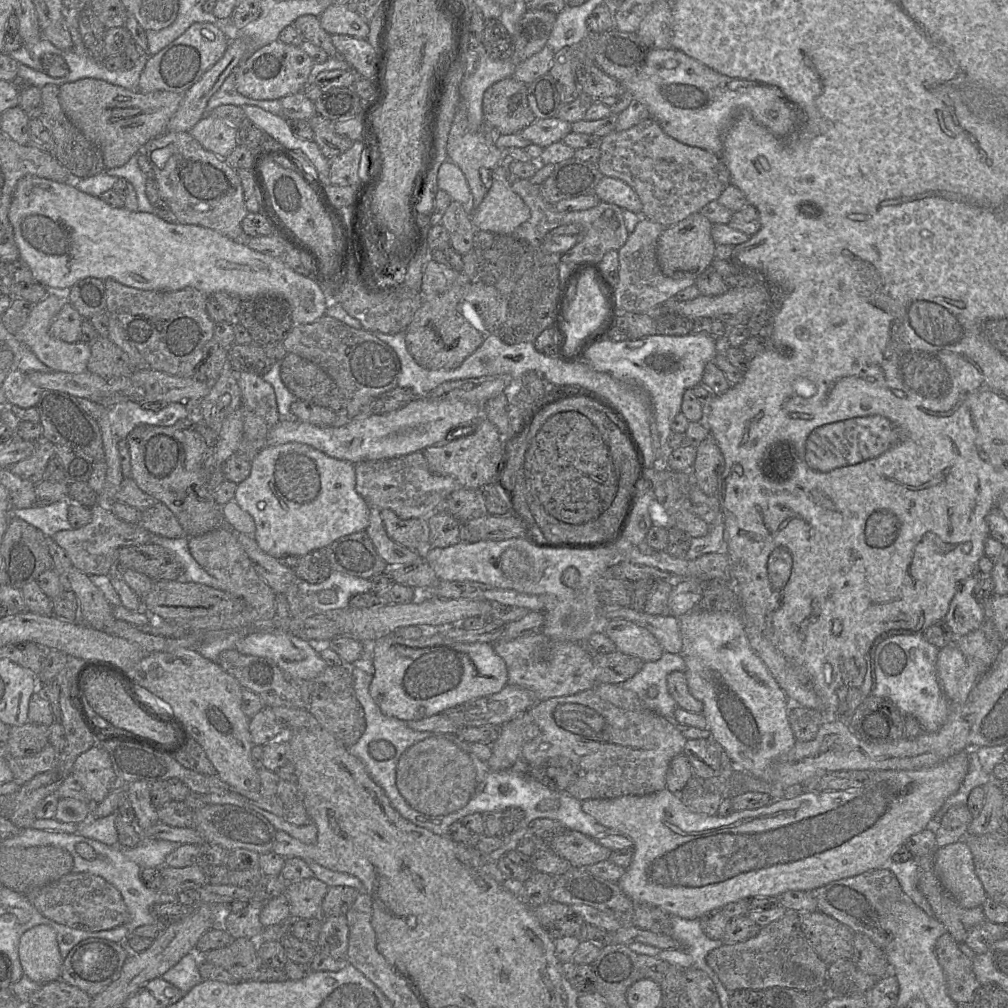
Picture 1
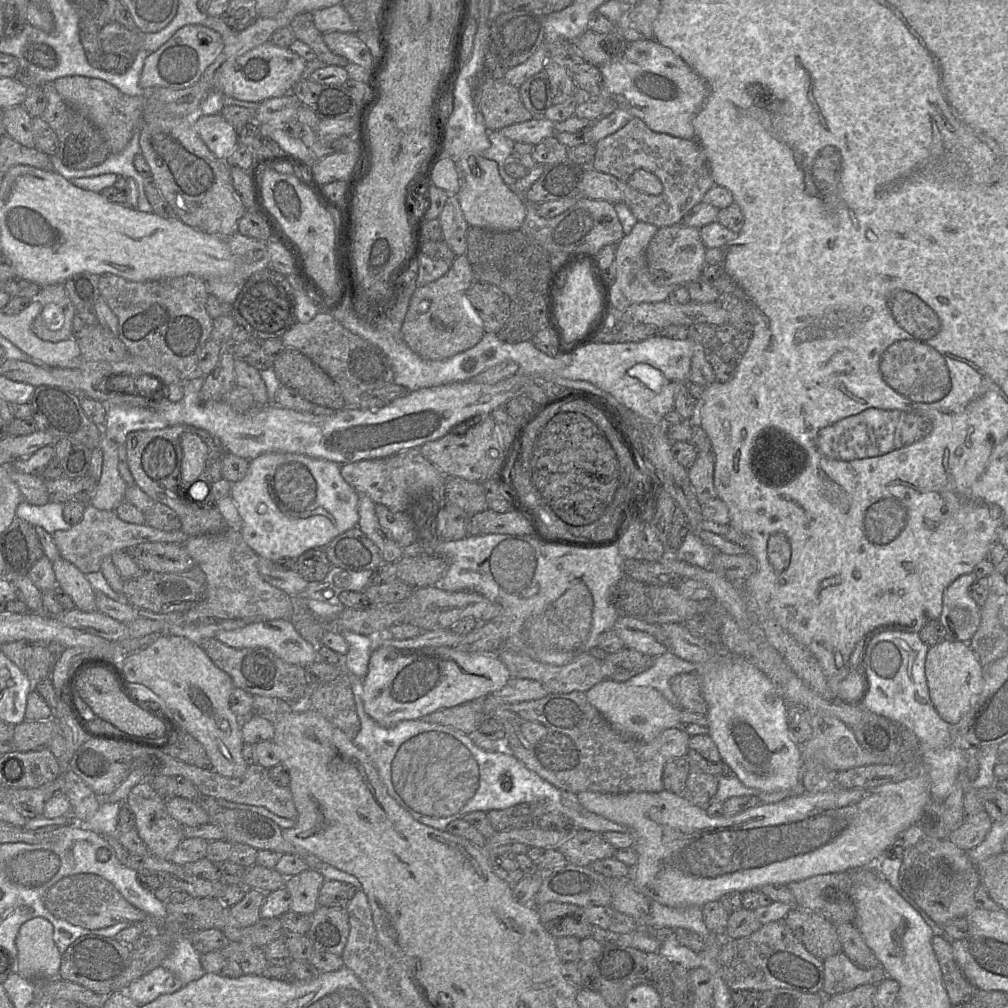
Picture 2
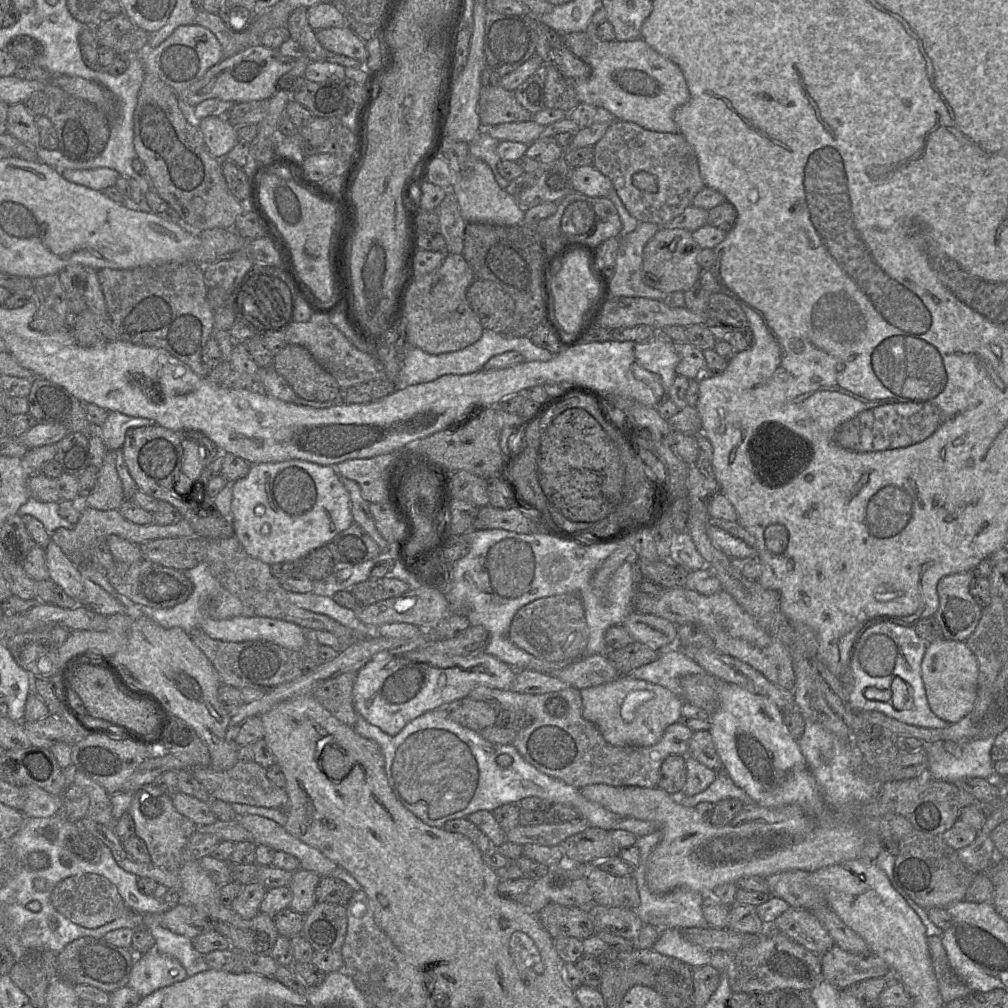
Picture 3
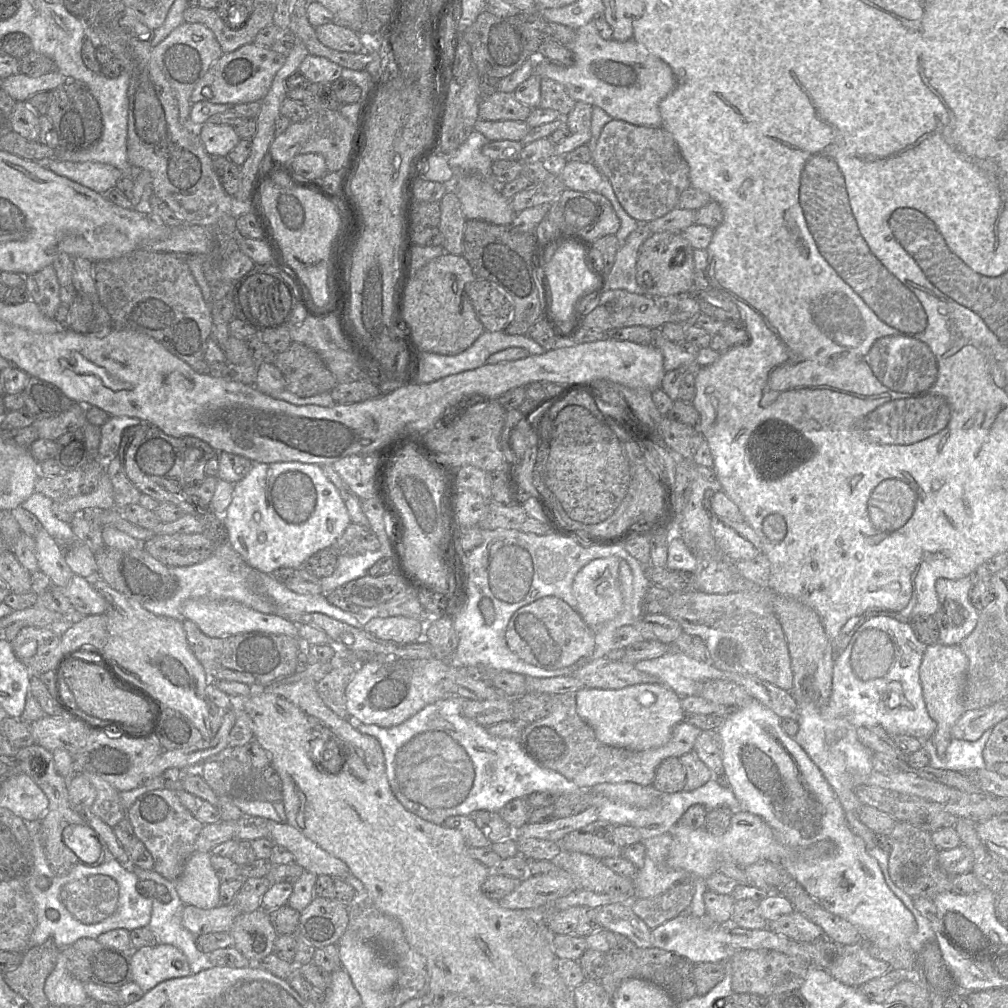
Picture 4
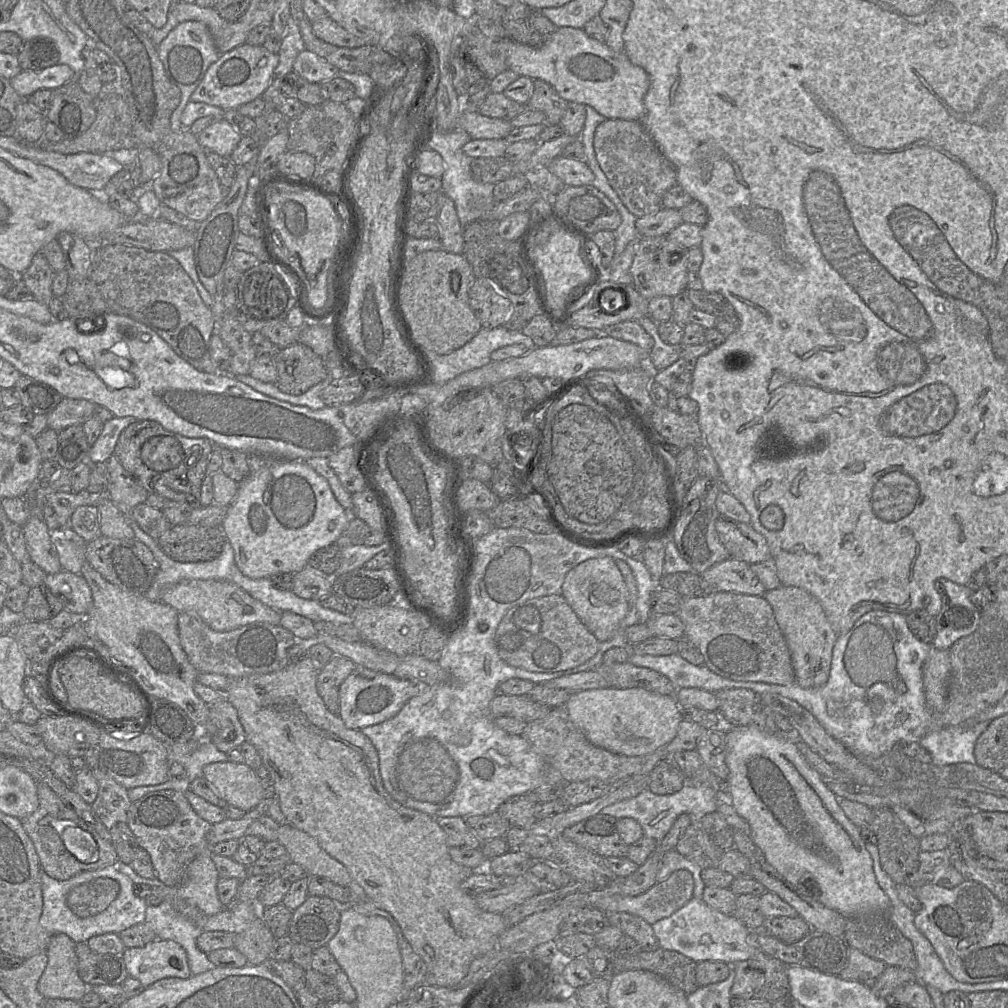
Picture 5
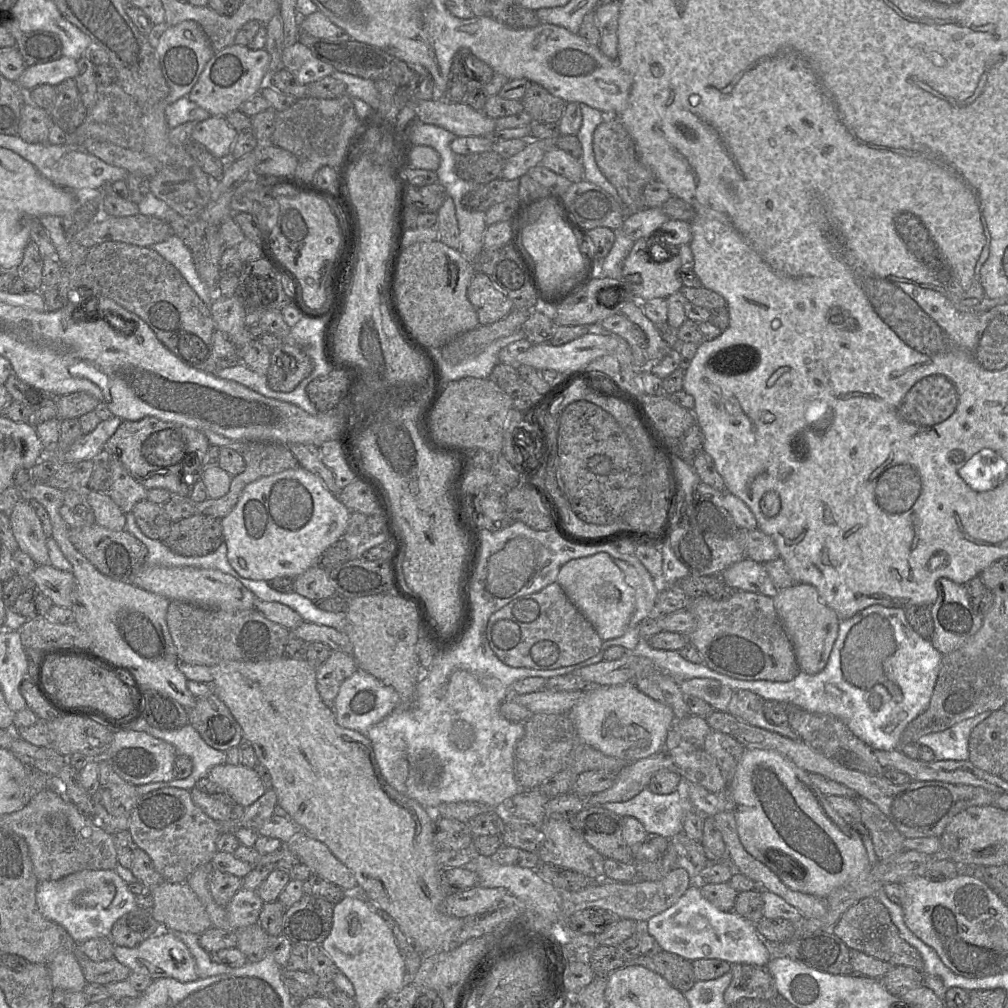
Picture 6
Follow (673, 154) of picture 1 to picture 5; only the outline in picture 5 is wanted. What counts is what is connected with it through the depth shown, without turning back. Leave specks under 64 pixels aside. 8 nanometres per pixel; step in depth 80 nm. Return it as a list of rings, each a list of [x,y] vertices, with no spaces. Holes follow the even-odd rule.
[[[607,119],[594,135],[598,164],[627,209],[637,218],[660,211],[665,193],[677,185],[674,166],[660,152],[640,121]]]

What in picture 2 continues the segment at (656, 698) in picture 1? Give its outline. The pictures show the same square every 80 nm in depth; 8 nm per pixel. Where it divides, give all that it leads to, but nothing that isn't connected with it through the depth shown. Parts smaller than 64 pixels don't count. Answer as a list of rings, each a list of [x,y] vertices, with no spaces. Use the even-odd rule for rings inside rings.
[[[671,651],[654,658],[653,665],[646,671],[630,678],[627,682],[633,686],[648,686],[658,690],[672,705],[679,706],[679,701],[673,693],[670,680],[681,673],[694,673],[697,665],[679,658]]]

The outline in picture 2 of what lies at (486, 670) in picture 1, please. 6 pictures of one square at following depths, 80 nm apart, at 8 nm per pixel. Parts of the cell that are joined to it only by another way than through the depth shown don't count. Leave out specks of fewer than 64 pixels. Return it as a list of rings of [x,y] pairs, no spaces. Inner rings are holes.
[[[381,646],[374,650],[363,678],[363,705],[366,713],[383,727],[401,721],[421,719],[438,710],[471,702],[502,689],[511,679],[496,653],[468,653],[447,646],[397,649]]]

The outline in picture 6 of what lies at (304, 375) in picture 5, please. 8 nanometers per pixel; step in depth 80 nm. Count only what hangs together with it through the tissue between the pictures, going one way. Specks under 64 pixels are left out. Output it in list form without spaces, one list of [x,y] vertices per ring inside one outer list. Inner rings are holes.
[[[283,343],[271,352],[267,384],[274,391],[289,393],[311,374],[313,368],[313,362],[303,348]]]

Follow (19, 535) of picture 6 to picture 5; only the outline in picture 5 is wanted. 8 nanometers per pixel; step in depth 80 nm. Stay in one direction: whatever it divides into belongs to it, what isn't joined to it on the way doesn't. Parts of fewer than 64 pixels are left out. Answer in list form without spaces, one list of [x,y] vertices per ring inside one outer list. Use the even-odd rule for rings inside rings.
[[[32,514],[22,526],[22,529],[31,561],[47,574],[55,574],[62,571],[58,553],[44,518]]]

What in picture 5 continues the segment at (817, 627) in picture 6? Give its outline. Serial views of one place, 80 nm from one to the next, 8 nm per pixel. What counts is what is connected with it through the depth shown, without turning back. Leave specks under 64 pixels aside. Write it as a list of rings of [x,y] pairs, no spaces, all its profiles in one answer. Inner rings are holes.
[[[780,586],[765,593],[790,650],[795,682],[803,688],[818,688],[829,679],[833,647],[838,638],[819,601],[807,591]]]

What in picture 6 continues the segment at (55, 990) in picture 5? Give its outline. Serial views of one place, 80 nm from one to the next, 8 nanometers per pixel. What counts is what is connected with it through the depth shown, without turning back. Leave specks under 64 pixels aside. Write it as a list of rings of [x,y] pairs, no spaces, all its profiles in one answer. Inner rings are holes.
[[[61,951],[47,964],[54,989],[83,991],[88,984],[75,953]]]

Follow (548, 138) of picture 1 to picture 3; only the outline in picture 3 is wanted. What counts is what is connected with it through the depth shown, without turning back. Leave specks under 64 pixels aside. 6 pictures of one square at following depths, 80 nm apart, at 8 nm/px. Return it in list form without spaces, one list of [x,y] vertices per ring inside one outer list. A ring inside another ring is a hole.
[[[532,119],[524,122],[502,123],[483,126],[484,131],[499,141],[520,142],[531,144],[541,138],[544,126]]]

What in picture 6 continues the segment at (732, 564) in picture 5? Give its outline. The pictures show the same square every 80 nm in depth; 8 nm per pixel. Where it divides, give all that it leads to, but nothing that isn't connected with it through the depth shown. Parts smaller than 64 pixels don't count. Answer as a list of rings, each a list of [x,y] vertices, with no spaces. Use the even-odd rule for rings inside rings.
[[[749,558],[731,565],[719,576],[734,590],[757,593],[771,598],[779,592],[763,565]]]

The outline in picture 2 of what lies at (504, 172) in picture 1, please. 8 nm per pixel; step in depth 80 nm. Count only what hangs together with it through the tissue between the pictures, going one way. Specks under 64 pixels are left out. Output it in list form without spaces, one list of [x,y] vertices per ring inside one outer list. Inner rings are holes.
[[[472,155],[469,158],[458,159],[456,168],[460,179],[460,188],[456,196],[469,226],[495,231],[520,229],[526,217],[524,198],[506,185],[495,161],[481,155]]]

